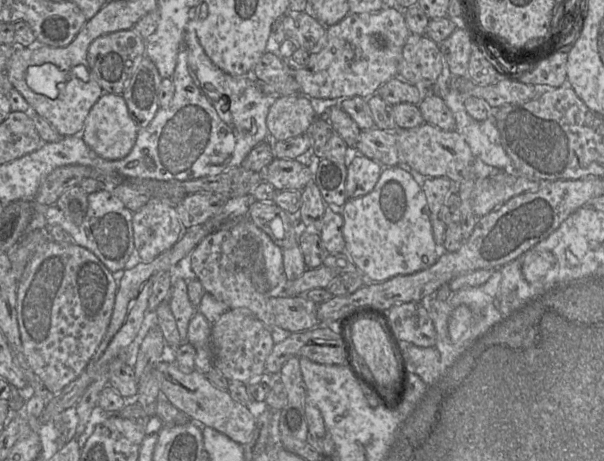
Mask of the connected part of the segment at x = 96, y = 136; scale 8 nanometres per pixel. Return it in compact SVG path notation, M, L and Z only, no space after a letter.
M104 93L91 108L81 132L86 145L98 156L107 160L120 160L132 150L138 127L131 118L122 94Z

